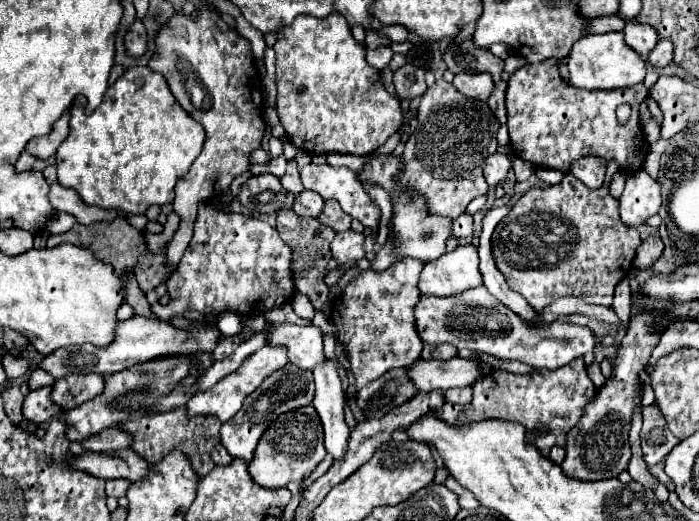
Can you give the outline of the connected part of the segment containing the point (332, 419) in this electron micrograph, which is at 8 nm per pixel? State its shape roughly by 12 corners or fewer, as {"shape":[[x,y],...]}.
{"shape":[[333,360],[313,368],[313,408],[333,458],[347,450],[345,392]]}

